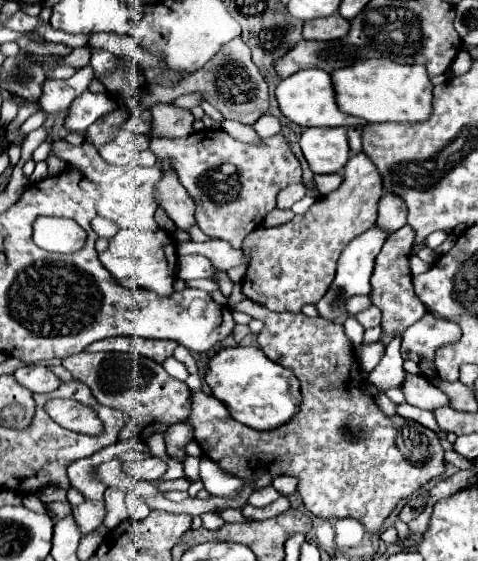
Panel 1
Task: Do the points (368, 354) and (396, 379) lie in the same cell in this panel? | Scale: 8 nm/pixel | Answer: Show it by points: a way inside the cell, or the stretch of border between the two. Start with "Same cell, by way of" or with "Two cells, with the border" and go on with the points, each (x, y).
Two cells, with the border (369, 374), (374, 370), (374, 367), (378, 365), (380, 359), (384, 356), (385, 347)

